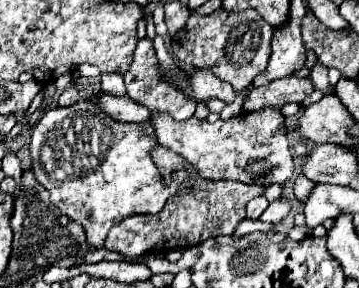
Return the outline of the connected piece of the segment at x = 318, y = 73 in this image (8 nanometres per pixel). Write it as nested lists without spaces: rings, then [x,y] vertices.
[[[316,63],[316,65],[314,65],[314,69],[310,71],[310,79],[312,79],[312,83],[316,85],[316,89],[324,91],[326,95],[330,95],[330,93],[332,93],[332,89],[330,89],[330,85],[328,85],[328,69],[326,69],[324,65]]]

